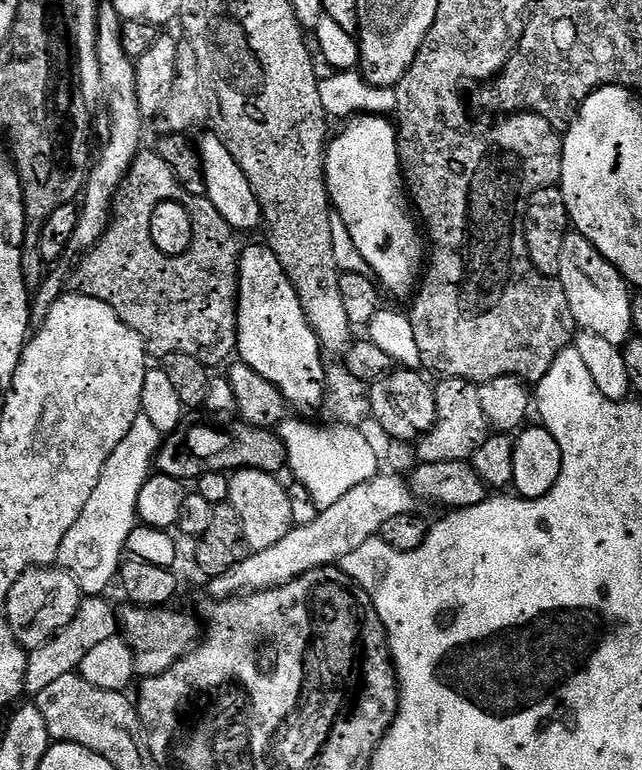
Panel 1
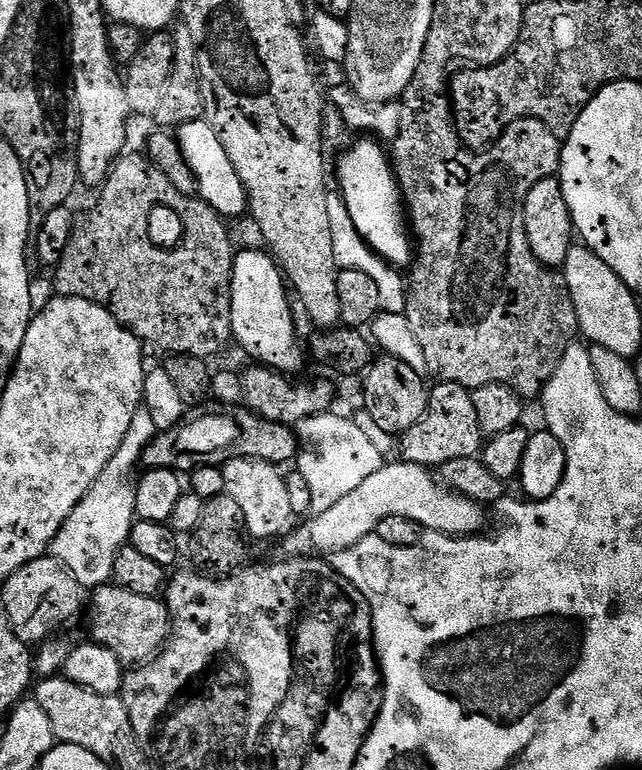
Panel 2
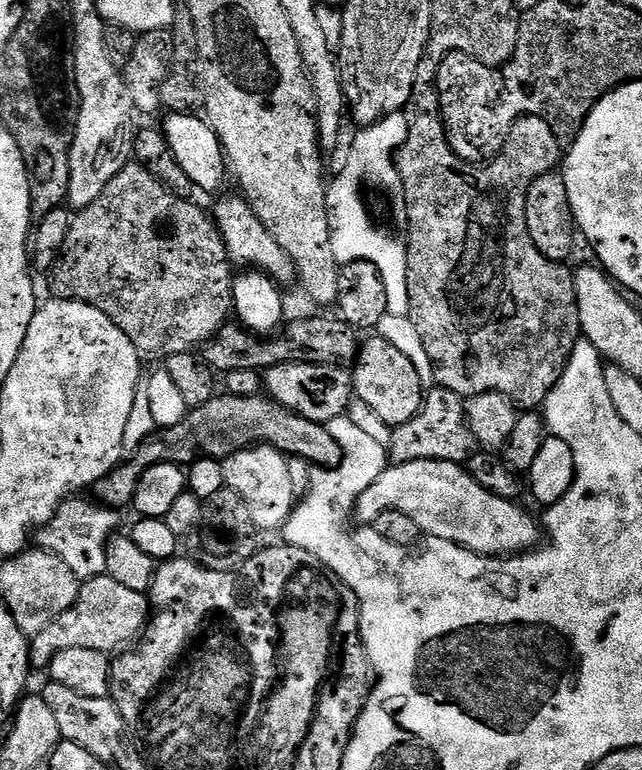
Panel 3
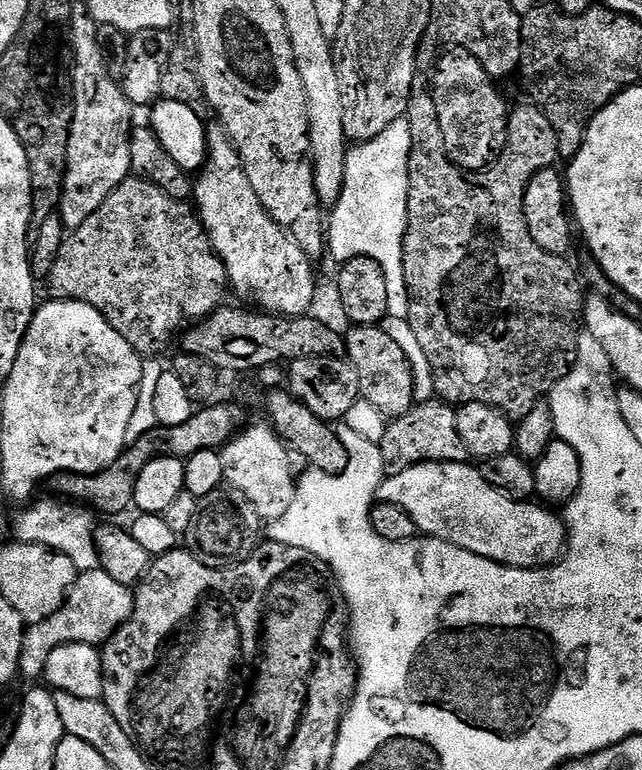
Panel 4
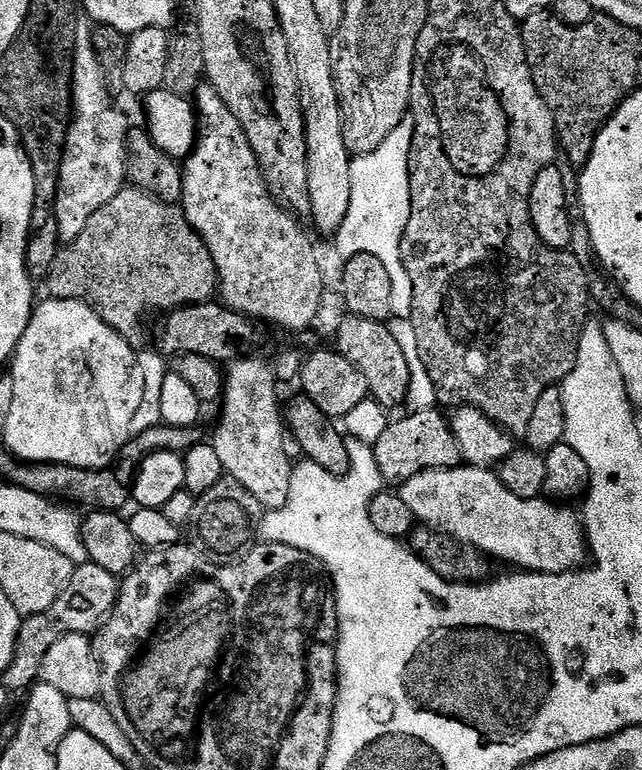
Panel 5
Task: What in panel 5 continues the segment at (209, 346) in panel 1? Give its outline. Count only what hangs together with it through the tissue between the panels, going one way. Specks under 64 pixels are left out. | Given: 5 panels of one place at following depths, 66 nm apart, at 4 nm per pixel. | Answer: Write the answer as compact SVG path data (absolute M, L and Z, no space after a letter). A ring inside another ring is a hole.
M126 186L118 194L114 194L114 198L110 198L110 202L106 202L106 206L102 206L102 210L98 210L98 214L94 214L94 218L90 218L90 222L86 222L86 230L82 230L82 234L78 234L78 238L67 241L61 247L58 258L54 258L54 266L50 266L46 287L48 287L47 295L49 297L58 300L77 300L82 302L86 307L95 310L129 344L140 346L140 343L144 340L144 315L147 312L160 311L160 314L167 314L173 312L175 308L184 307L185 304L209 303L217 295L218 281L216 279L214 258L210 254L204 239L192 229L190 222L184 217L183 207L162 202L148 192L142 191L141 188Z

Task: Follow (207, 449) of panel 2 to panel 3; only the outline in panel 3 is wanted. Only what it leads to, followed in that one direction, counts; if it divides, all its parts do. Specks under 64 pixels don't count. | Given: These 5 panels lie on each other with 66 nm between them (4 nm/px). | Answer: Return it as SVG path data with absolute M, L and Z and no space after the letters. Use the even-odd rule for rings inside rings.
M217 394L206 406L189 411L178 426L157 428L138 446L136 453L117 464L114 471L106 474L94 486L95 499L105 508L121 510L132 504L138 490L138 482L150 466L159 464L179 464L191 466L196 460L218 460L251 448L257 444L268 444L277 448L285 456L306 459L316 468L334 468L340 463L340 447L330 435L327 427L318 422L310 422L268 399L267 395L244 396ZM128 460L128 461L127 461Z

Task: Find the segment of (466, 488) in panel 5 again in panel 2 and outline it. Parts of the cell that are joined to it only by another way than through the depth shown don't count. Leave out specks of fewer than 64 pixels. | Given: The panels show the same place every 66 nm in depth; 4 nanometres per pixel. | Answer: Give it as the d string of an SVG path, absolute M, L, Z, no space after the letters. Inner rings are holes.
M385 463L374 474L370 474L366 482L350 490L346 498L334 502L330 510L315 515L310 524L302 525L296 533L293 531L283 541L283 555L304 558L309 554L341 552L373 535L382 518L410 518L421 529L447 536L475 536L483 529L480 527L484 524L485 505L476 504L468 496L444 487L429 469L417 464L395 463Z

